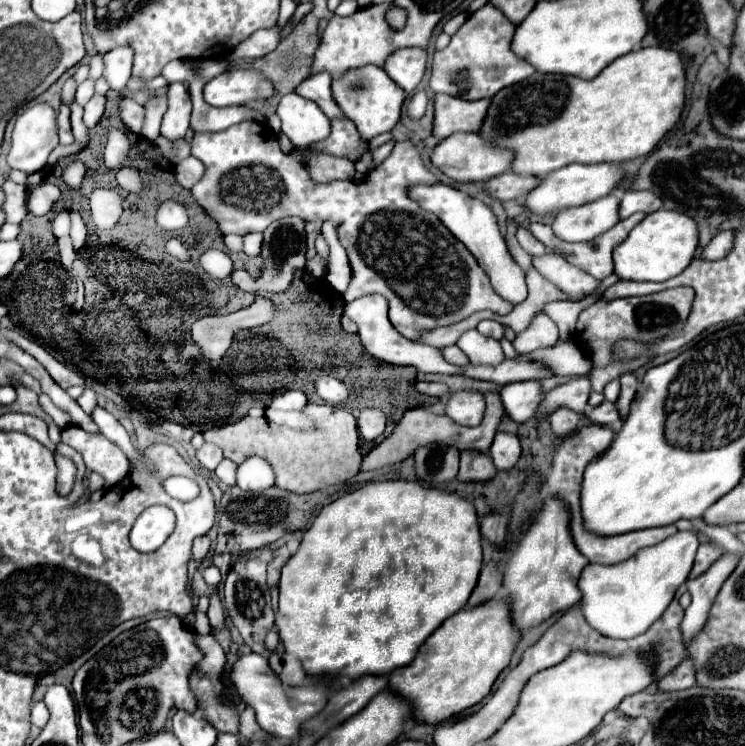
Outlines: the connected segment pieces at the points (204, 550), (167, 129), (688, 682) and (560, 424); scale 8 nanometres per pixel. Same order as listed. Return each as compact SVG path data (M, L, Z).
M200 535L200 537L194 539L194 543L192 543L192 555L194 555L194 559L198 559L198 561L204 559L208 555L208 549L210 549L208 535Z
M176 82L168 87L168 111L162 119L160 133L170 141L184 139L184 135L188 131L192 103L190 103L188 91L184 89L182 84L182 82Z
M684 659L684 663L680 663L672 673L658 681L660 691L680 691L690 689L692 685L696 685L696 669L692 659Z
M558 407L552 415L550 415L550 425L554 429L556 435L564 437L568 433L572 433L578 427L578 413L568 409L568 407Z

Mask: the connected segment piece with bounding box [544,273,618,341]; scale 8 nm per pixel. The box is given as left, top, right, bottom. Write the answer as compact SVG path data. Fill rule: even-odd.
M612 273L610 277L606 277L606 279L602 281L602 285L600 285L598 289L579 302L561 301L545 305L544 313L557 323L556 325L562 340L570 341L572 339L580 312L595 303L597 298L608 288L608 285L614 285L616 281L618 281L618 275Z

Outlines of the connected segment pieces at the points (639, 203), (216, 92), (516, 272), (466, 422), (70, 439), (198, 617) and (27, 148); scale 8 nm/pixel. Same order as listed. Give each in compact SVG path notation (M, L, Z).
M626 191L620 201L620 217L630 217L632 213L652 213L662 207L662 201L652 191Z
M230 69L204 85L204 101L212 107L242 105L250 99L268 99L274 93L274 85L262 73Z
M416 183L408 189L408 197L412 197L422 209L434 213L450 231L452 235L462 241L470 253L480 261L480 267L484 271L488 271L488 277L492 281L492 287L510 303L518 305L526 299L526 281L524 281L524 271L518 267L518 263L514 263L514 259L508 253L506 241L498 231L496 225L496 215L478 199L472 199L470 195L452 189L448 185L442 183L434 183L434 185L426 185L426 183Z
M454 391L444 413L458 425L476 427L484 417L484 397L478 391Z
M72 425L62 431L62 443L74 447L82 455L86 469L104 477L106 487L120 483L124 473L128 473L128 457L124 451L100 433L88 433Z
M197 610L195 611L194 628L198 633L202 635L211 633L212 629L209 624L209 619L205 613Z
M38 103L38 105L30 105L26 111L22 111L16 119L14 125L14 133L12 133L12 149L6 157L8 165L12 169L24 171L24 173L36 173L42 171L46 167L48 155L50 151L58 145L58 127L56 127L56 111L46 105L46 103Z

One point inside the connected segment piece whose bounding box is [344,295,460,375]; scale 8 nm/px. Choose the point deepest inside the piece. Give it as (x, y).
(370, 313)

